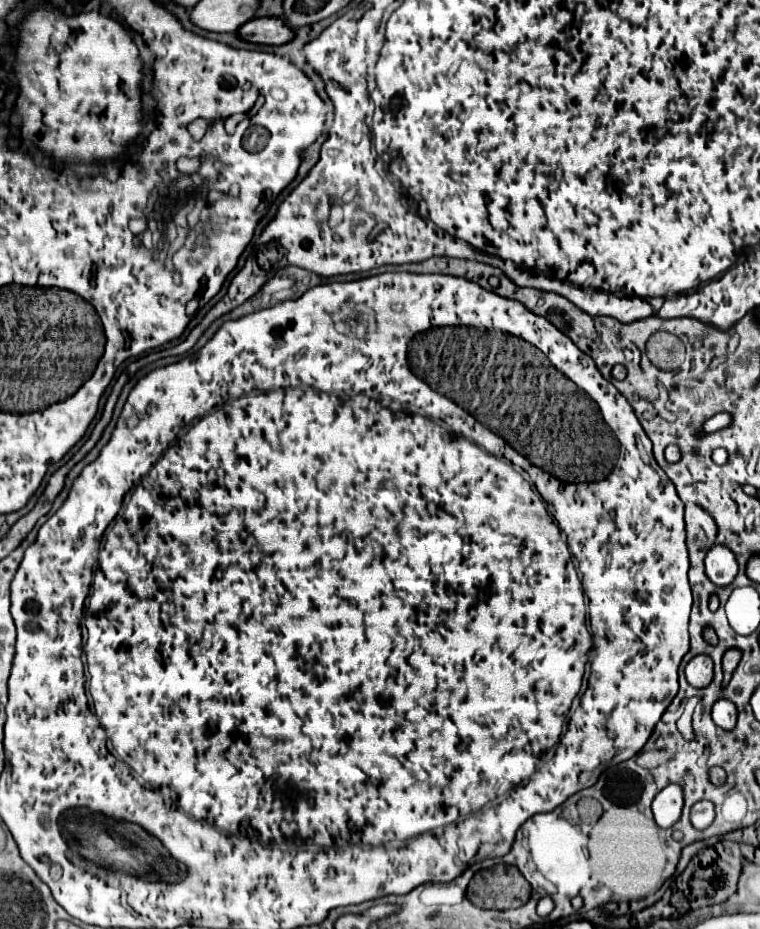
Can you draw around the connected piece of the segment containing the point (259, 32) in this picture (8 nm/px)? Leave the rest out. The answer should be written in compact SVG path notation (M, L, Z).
M278 17L250 19L238 29L238 33L246 41L262 45L284 45L294 39L294 29L286 27L286 23Z

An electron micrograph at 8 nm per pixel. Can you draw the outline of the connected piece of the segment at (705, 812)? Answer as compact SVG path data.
M700 801L692 807L690 811L690 821L696 829L706 829L712 821L714 821L714 805L712 803L706 803L706 801Z

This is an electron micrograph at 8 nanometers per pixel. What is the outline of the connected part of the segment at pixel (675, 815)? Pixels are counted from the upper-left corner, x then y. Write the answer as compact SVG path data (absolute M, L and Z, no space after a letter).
M668 785L666 789L662 789L654 801L652 801L652 813L656 819L656 825L666 829L672 827L682 813L682 789L678 785Z

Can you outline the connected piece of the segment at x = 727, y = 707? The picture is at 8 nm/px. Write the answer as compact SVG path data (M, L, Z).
M720 699L714 705L714 709L712 709L712 719L714 719L714 723L718 727L730 731L734 727L736 719L738 719L738 711L736 711L736 707L728 699Z

